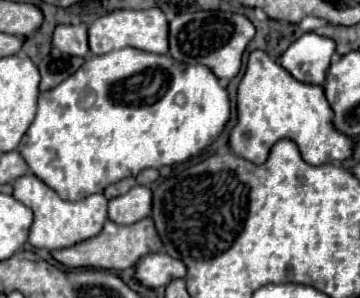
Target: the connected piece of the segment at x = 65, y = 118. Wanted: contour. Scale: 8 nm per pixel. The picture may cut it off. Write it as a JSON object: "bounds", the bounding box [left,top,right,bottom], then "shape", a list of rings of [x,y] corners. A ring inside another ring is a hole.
{"bounds":[17,48,229,200],"shape":[[[125,48],[125,50],[117,50],[113,54],[91,56],[89,60],[85,60],[85,64],[75,74],[71,74],[59,86],[55,86],[55,88],[51,88],[47,92],[41,92],[39,94],[39,102],[37,102],[37,116],[35,116],[33,124],[27,128],[27,132],[23,134],[23,138],[21,138],[19,146],[17,146],[17,152],[25,158],[29,170],[37,178],[41,178],[49,188],[53,188],[63,200],[81,200],[81,198],[87,198],[89,194],[103,192],[105,186],[109,186],[113,182],[119,182],[119,180],[129,178],[129,176],[137,176],[145,168],[161,168],[161,166],[171,166],[171,164],[189,160],[191,156],[199,154],[205,146],[209,146],[223,132],[227,120],[229,120],[229,96],[227,96],[227,90],[223,86],[219,86],[217,78],[209,72],[209,68],[205,68],[201,64],[185,66],[183,62],[177,62],[171,56],[165,56],[165,54],[145,54],[141,50]],[[179,92],[183,92],[187,96],[187,104],[185,106],[177,106],[173,102],[175,94],[179,94]]]}

